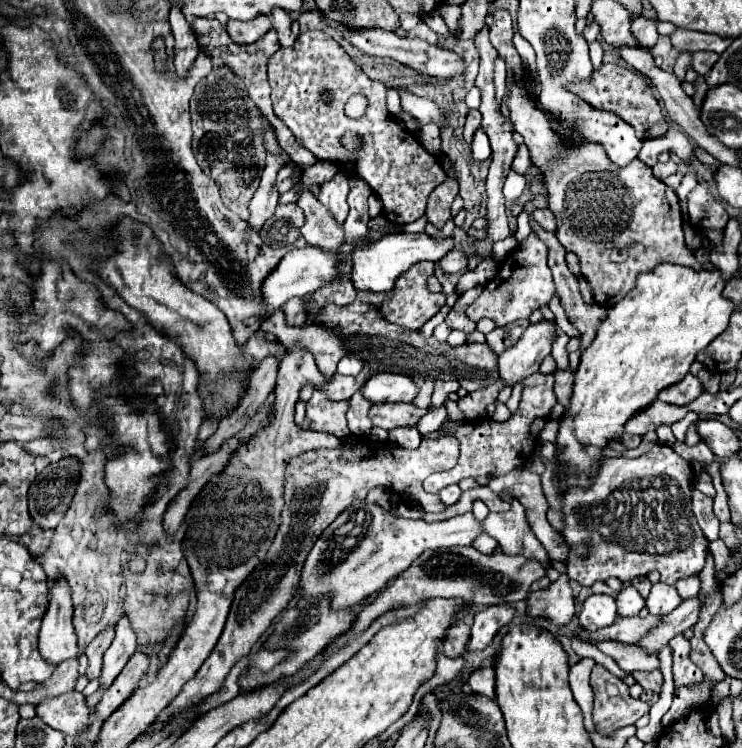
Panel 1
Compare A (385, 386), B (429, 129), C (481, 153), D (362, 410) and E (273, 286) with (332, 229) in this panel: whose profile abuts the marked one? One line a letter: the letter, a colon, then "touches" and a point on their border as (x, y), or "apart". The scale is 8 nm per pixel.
A: apart
B: apart
C: apart
D: apart
E: touches (322, 248)

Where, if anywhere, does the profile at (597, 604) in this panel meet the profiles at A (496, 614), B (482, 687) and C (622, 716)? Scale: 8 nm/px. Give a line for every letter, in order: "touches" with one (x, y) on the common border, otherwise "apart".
A: apart
B: apart
C: apart

